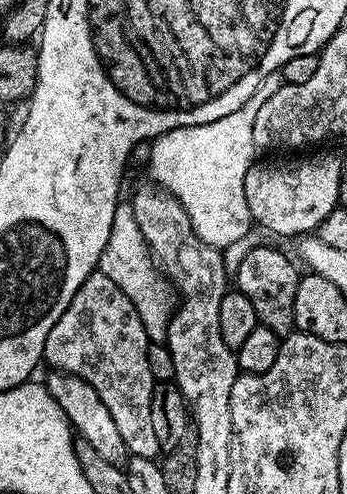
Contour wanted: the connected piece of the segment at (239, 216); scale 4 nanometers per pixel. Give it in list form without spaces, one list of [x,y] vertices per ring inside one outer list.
[[[264,86],[253,90],[249,102],[241,106],[241,110],[233,110],[225,118],[217,118],[217,122],[205,122],[201,126],[185,126],[163,136],[155,137],[152,146],[152,160],[149,165],[150,179],[156,185],[162,186],[172,192],[185,206],[189,214],[189,222],[201,238],[209,246],[225,249],[237,238],[245,238],[253,231],[253,221],[249,214],[249,202],[245,202],[245,174],[256,159],[257,149],[253,142],[253,122],[257,118],[257,110],[269,102],[272,89]]]

